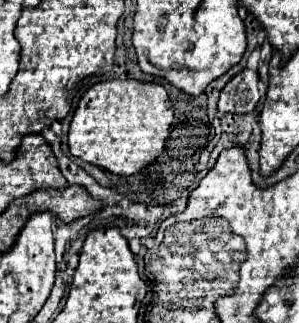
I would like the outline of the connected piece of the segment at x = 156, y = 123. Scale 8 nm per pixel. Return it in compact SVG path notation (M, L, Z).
M135 78L97 82L75 108L69 124L69 152L113 174L131 176L163 152L173 120L173 106L161 84Z

